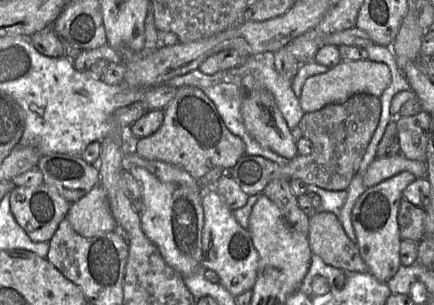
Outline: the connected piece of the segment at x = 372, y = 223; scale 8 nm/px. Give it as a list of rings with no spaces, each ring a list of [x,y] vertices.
[[[401,172],[379,184],[369,187],[357,200],[352,210],[352,225],[357,238],[359,253],[369,268],[373,277],[387,283],[399,270],[400,236],[398,214],[403,190],[410,185],[416,177],[410,172]]]

